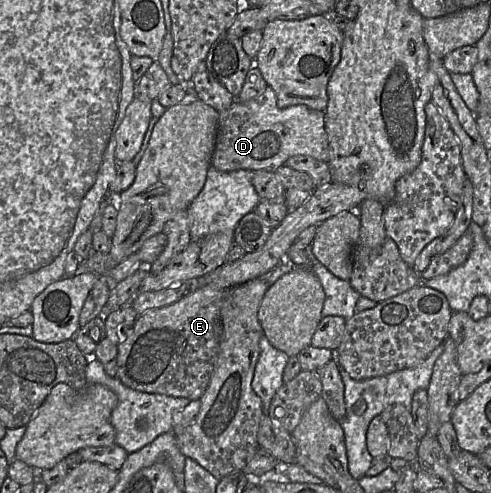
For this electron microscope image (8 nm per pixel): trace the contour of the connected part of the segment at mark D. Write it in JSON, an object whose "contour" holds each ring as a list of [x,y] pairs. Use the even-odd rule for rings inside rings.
{"contour":[[[267,86],[258,97],[248,102],[238,102],[233,96],[233,104],[225,111],[218,112],[219,121],[211,165],[219,171],[266,170],[276,172],[286,161],[297,155],[306,155],[329,162],[329,143],[325,130],[325,111],[310,109],[305,105],[279,108],[274,90]]]}

